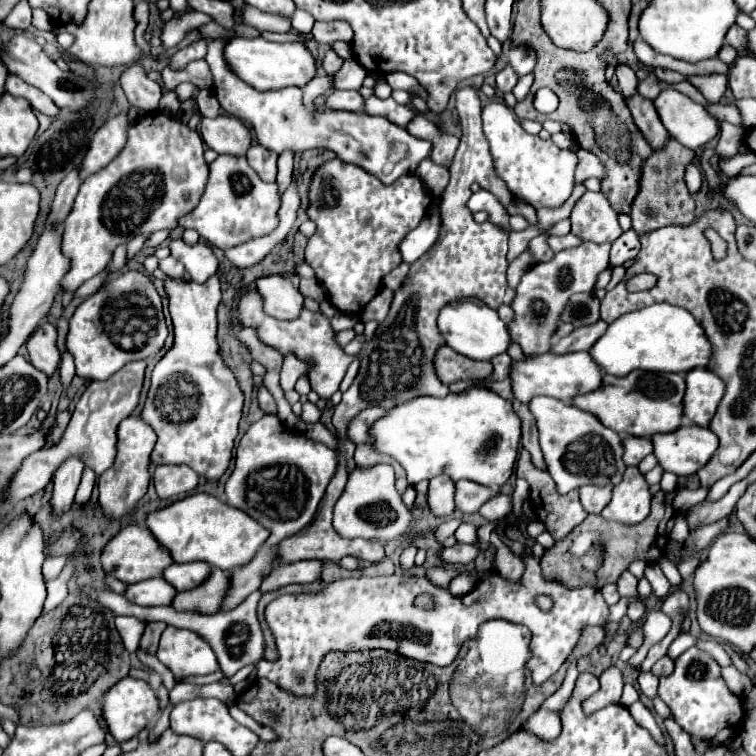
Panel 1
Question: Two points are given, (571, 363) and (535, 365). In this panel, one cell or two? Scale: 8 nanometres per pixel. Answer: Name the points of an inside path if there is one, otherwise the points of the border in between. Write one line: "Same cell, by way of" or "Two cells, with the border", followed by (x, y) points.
Same cell, by way of (553, 366)

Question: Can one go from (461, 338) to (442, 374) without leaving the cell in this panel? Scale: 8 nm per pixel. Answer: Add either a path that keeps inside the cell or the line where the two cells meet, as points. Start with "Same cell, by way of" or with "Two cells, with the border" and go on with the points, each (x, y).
Two cells, with the border (444, 345), (450, 346), (453, 350), (455, 350), (455, 352), (458, 352), (463, 356), (467, 356), (467, 358), (472, 358), (480, 361), (491, 361)

